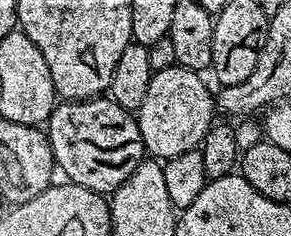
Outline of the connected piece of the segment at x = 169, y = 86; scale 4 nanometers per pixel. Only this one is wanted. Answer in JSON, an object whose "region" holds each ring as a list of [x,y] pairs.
{"region":[[[178,64],[152,73],[145,100],[141,100],[141,108],[137,111],[143,149],[152,159],[166,160],[202,146],[203,137],[217,118],[213,90],[211,94],[203,77],[200,71]]]}

